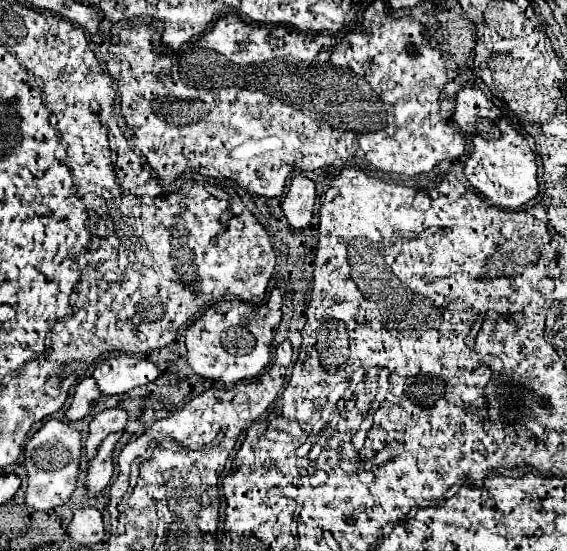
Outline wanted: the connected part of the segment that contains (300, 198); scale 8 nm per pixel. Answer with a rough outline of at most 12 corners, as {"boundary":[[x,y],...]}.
{"boundary":[[292,177],[282,211],[292,227],[310,223],[314,181]]}

